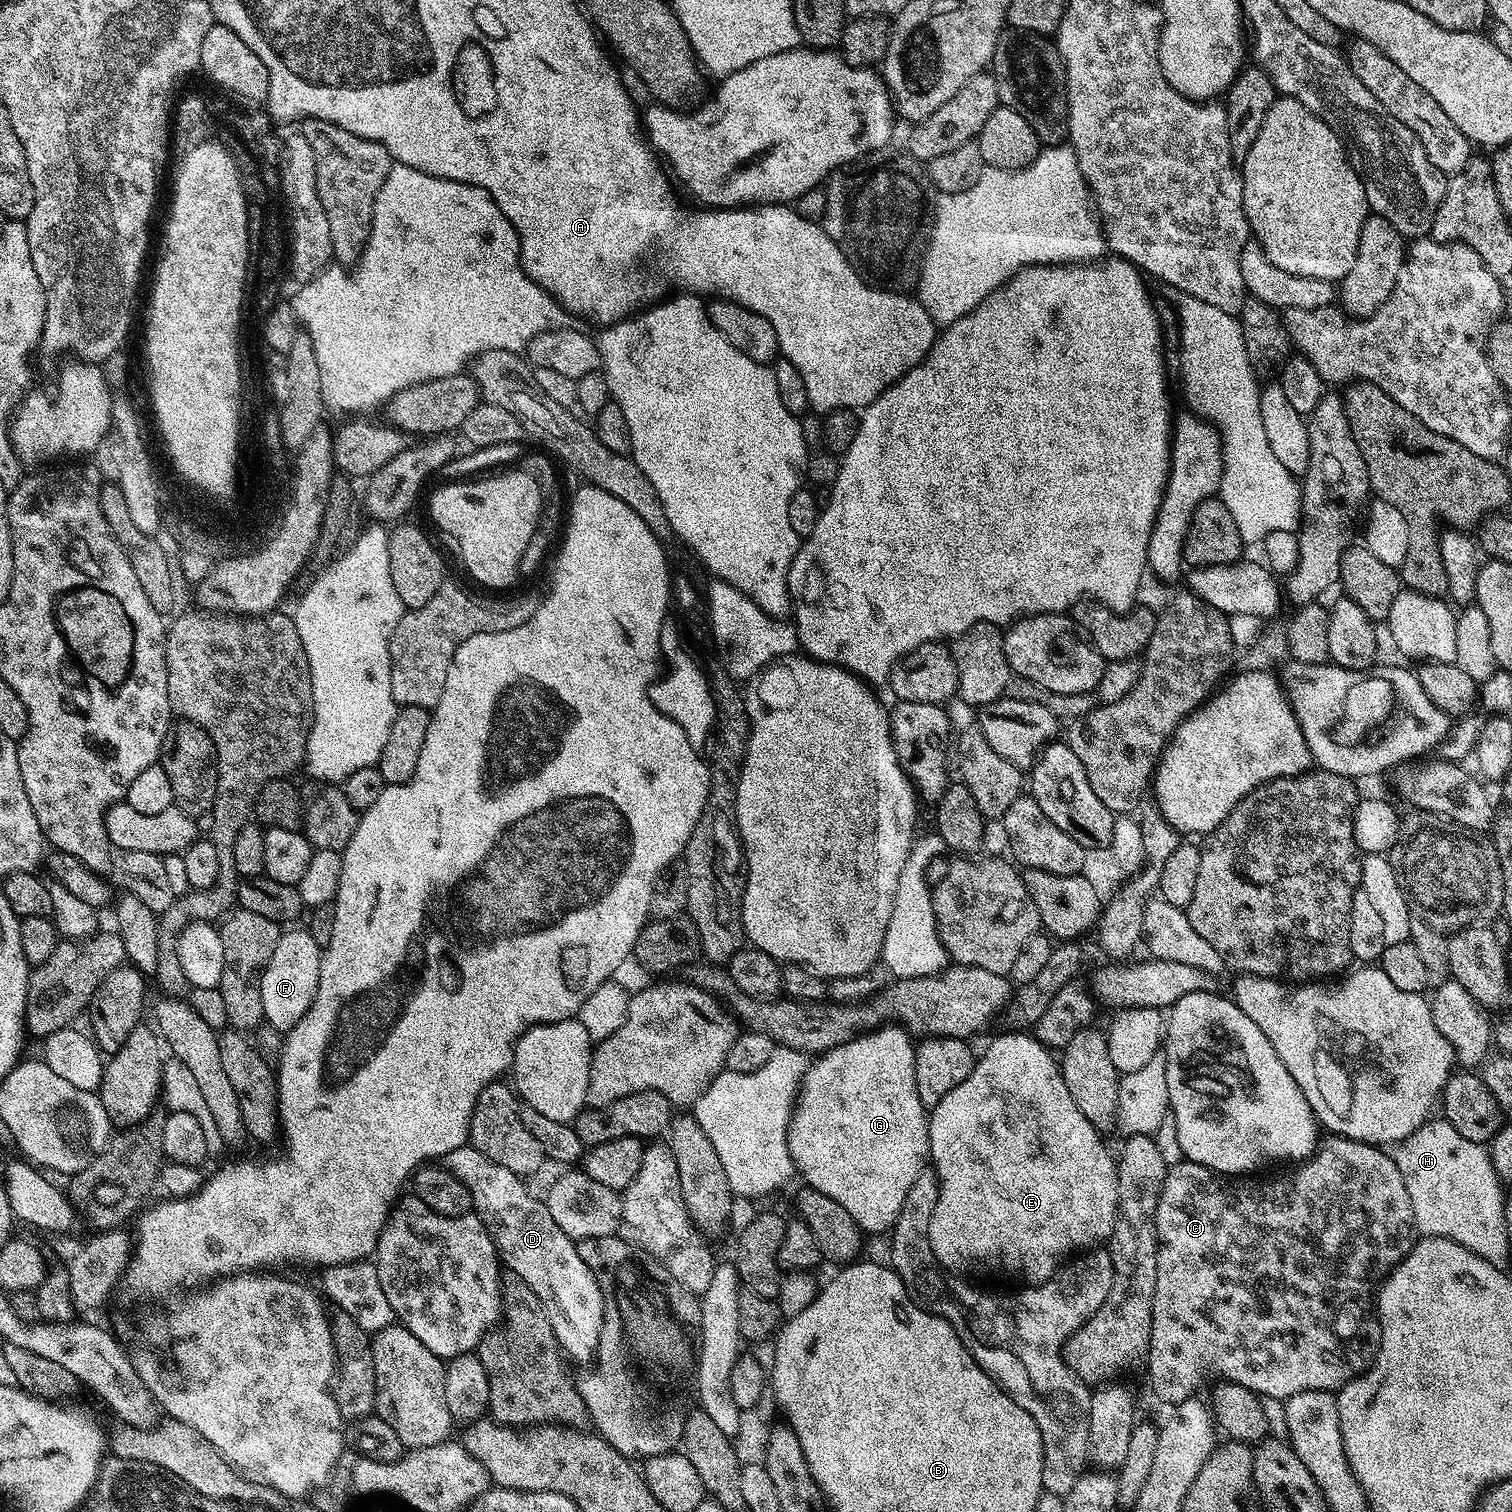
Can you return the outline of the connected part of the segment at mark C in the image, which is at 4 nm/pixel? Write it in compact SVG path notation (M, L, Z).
M1328 1134L1317 1143L1316 1151L1308 1157L1307 1160L1297 1163L1296 1168L1289 1176L1280 1176L1277 1180L1264 1180L1261 1184L1251 1184L1248 1178L1229 1178L1218 1172L1211 1172L1206 1166L1195 1164L1192 1160L1181 1159L1180 1164L1173 1163L1168 1169L1164 1185L1162 1186L1162 1194L1158 1198L1158 1214L1156 1215L1156 1233L1158 1234L1158 1242L1160 1249L1158 1250L1158 1278L1154 1282L1154 1302L1152 1303L1152 1329L1150 1330L1150 1342L1148 1343L1148 1355L1146 1357L1146 1365L1148 1364L1148 1376L1152 1379L1152 1388L1156 1391L1156 1396L1160 1400L1165 1400L1169 1406L1181 1404L1183 1400L1193 1399L1197 1395L1196 1392L1203 1386L1204 1380L1208 1380L1211 1376L1220 1376L1221 1381L1229 1384L1241 1384L1256 1393L1257 1396L1269 1396L1270 1398L1278 1398L1279 1400L1289 1400L1294 1394L1299 1392L1332 1392L1339 1390L1344 1385L1349 1384L1355 1376L1361 1376L1363 1372L1368 1371L1372 1366L1372 1361L1376 1358L1376 1352L1380 1348L1380 1321L1377 1320L1374 1311L1374 1289L1383 1281L1386 1273L1395 1268L1401 1260L1407 1256L1408 1251L1412 1249L1414 1243L1414 1227L1412 1222L1412 1212L1410 1197L1406 1194L1405 1183L1399 1173L1395 1159L1391 1155L1388 1156L1383 1147L1375 1144L1363 1144L1357 1140L1347 1140L1344 1136Z

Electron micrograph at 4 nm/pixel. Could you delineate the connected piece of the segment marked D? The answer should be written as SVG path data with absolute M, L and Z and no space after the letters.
M477 1148L450 1150L442 1158L442 1166L470 1190L475 1215L488 1228L507 1271L522 1278L546 1306L556 1341L567 1359L591 1361L604 1325L602 1290L596 1275L576 1249L576 1241L550 1218L547 1203L541 1197L539 1200L514 1170L490 1162Z

